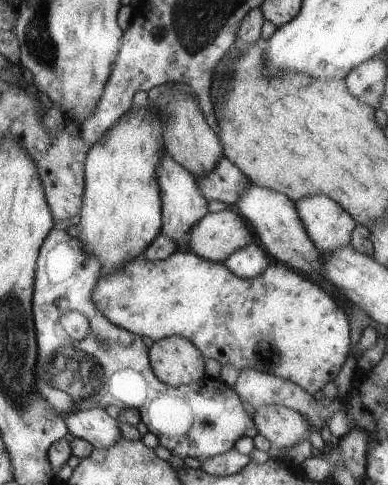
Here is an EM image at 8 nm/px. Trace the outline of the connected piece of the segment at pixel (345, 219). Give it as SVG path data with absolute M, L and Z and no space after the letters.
M314 195L297 201L295 205L310 240L320 254L329 257L350 244L357 224L335 200Z

